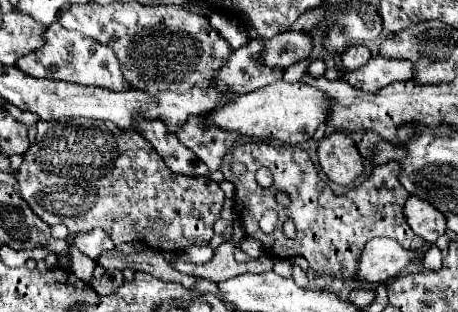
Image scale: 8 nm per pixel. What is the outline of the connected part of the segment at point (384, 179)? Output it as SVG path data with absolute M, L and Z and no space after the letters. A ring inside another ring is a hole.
M245 143L237 145L229 151L221 163L221 171L227 181L235 185L235 213L247 235L253 235L263 243L263 249L271 257L297 257L303 255L309 261L309 267L315 273L327 273L331 277L349 279L357 269L357 259L371 237L391 237L405 249L425 249L427 243L421 241L405 221L403 205L411 197L409 191L403 189L399 181L401 165L397 161L389 161L385 165L373 167L371 175L357 187L349 189L345 195L335 195L327 183L321 183L321 175L309 159L309 153L295 145L281 143ZM231 163L243 163L247 171L243 175L231 173ZM259 167L269 167L273 175L273 185L269 189L259 189L255 181L255 171ZM287 191L291 195L291 205L281 209L275 203L275 193ZM265 209L273 209L279 213L279 223L273 233L265 235L259 229L259 219ZM291 217L297 227L297 235L293 239L281 239L283 221Z

